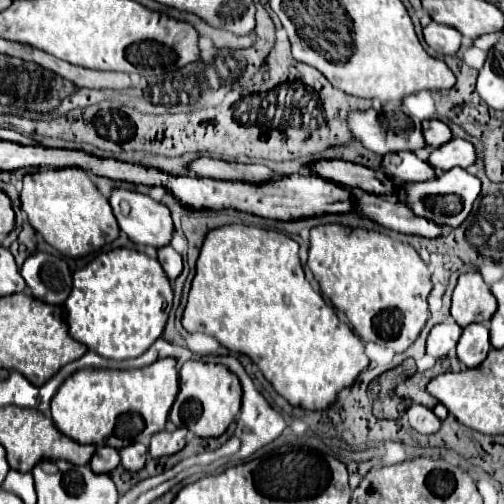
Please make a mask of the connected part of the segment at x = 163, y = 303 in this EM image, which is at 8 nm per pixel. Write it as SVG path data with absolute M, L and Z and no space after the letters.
M113 248L109 252L99 252L87 266L73 272L73 288L69 298L65 300L69 334L77 342L85 344L89 350L105 358L137 358L163 334L171 304L173 290L157 258L149 258L147 254L141 254L131 248Z

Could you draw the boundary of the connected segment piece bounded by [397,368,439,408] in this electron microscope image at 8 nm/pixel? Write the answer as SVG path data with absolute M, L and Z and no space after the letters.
M431 368L427 372L417 372L413 374L411 378L407 378L405 382L401 382L397 386L397 394L403 396L403 398L411 398L415 404L421 404L421 406L427 406L427 408L433 408L437 404L437 400L425 390L425 386L429 384L431 378L435 378L439 372L439 368Z

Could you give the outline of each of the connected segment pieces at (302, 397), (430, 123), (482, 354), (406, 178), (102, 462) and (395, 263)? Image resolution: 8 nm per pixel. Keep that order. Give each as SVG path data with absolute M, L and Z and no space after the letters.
M233 224L207 234L183 312L183 328L211 334L229 350L248 355L285 400L307 410L327 410L337 394L349 388L359 372L369 366L363 342L351 330L341 330L335 310L307 282L299 260L299 244L277 230Z
M425 120L423 122L423 132L425 132L425 140L429 140L431 148L439 148L453 138L451 128L441 120Z
M469 324L457 344L457 356L467 368L475 368L487 358L489 348L489 330L483 324Z
M397 152L397 154L385 156L383 168L389 170L393 174L393 178L397 178L403 184L425 182L425 180L431 180L431 178L437 176L433 166L419 160L413 152Z
M99 446L93 460L89 462L89 466L97 474L109 474L111 470L115 470L119 466L119 452L109 446Z
M339 224L315 226L311 230L307 268L313 272L321 294L331 300L335 310L345 314L351 328L365 342L385 344L385 348L403 352L417 340L429 318L429 268L409 244L395 242L387 234Z

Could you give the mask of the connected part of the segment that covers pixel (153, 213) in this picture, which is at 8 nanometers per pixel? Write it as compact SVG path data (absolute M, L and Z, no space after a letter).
M115 188L109 202L111 202L115 218L119 222L119 228L129 236L129 240L133 244L163 248L171 242L173 220L171 220L171 210L165 204L161 204L161 202L141 194L141 192L133 192L133 190L125 190L125 188Z

